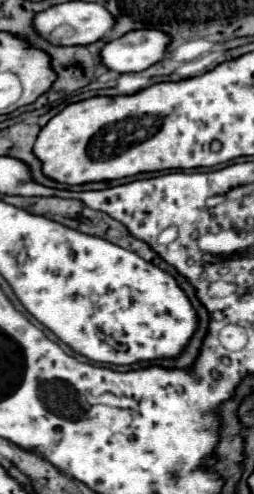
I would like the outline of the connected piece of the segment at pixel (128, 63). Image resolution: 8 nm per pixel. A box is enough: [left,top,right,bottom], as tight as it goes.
[100,29,168,73]

